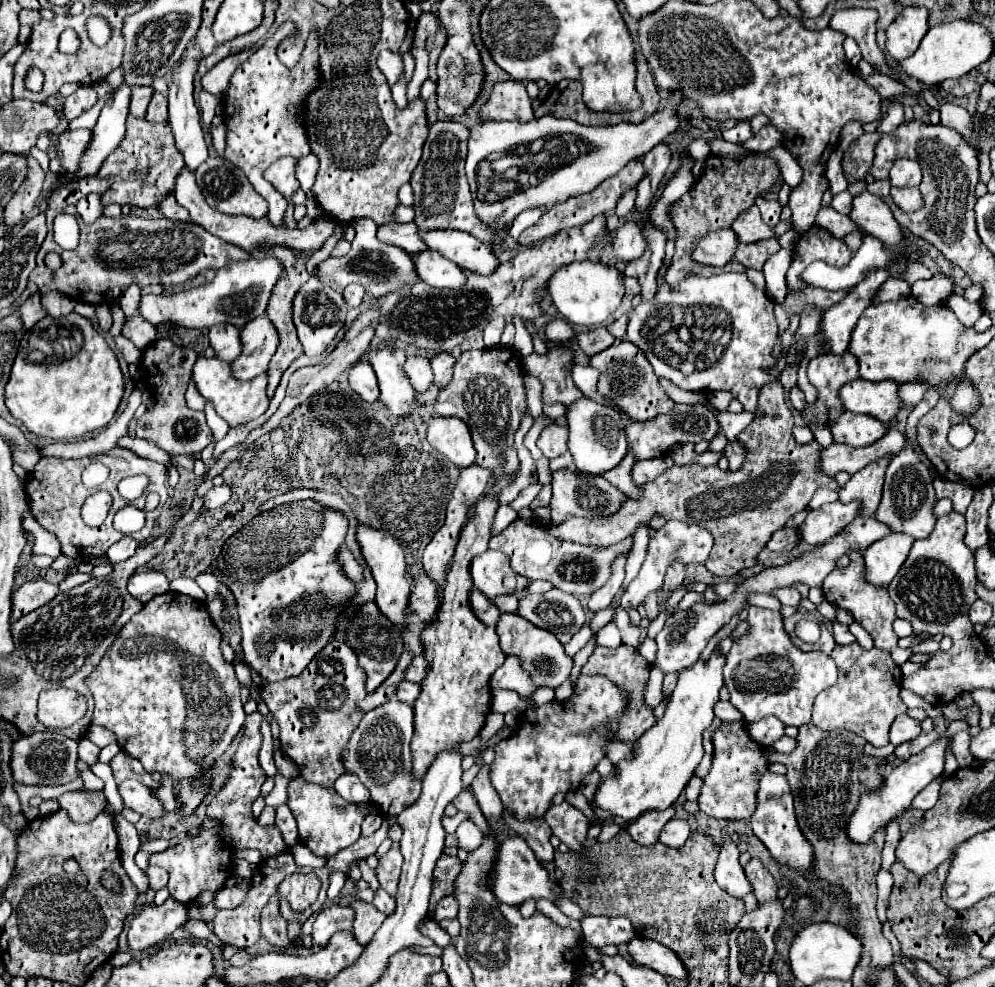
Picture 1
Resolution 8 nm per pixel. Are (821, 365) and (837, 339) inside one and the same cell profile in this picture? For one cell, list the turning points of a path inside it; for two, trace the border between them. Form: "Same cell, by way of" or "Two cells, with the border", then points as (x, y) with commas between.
Two cells, with the border (817, 393), (816, 387), (809, 383), (807, 377), (806, 368), (808, 362), (812, 358), (826, 352), (844, 354), (844, 352), (849, 351)

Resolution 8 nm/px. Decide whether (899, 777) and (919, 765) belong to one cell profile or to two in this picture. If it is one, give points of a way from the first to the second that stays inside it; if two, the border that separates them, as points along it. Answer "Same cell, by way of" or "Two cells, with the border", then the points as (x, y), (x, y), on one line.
Same cell, by way of (910, 776)

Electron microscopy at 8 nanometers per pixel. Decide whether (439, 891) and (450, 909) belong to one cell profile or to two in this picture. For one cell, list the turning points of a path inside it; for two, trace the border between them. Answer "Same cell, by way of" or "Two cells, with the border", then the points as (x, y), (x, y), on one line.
Two cells, with the border (436, 921), (436, 919), (434, 918), (434, 912), (437, 903), (439, 901), (442, 901), (442, 898), (445, 898), (446, 896), (454, 895)

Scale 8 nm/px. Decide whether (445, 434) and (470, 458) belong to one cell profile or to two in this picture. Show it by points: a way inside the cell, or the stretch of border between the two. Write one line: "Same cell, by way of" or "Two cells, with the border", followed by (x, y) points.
Same cell, by way of (456, 445)

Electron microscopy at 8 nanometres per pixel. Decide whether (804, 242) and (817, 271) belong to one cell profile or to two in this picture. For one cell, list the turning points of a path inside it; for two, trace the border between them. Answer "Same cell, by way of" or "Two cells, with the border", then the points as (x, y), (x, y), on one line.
Two cells, with the border (807, 285), (803, 281), (802, 274), (812, 262), (824, 261), (827, 265), (842, 267), (851, 260), (853, 253)

